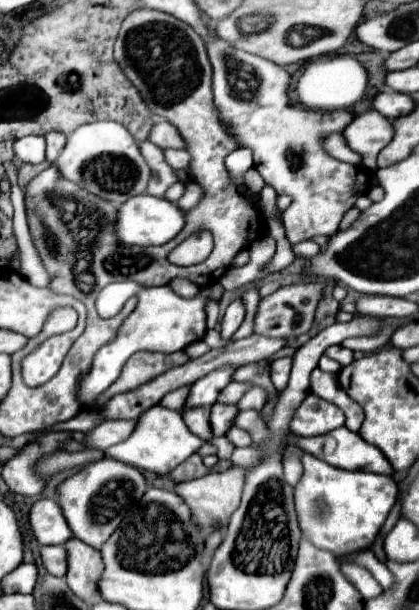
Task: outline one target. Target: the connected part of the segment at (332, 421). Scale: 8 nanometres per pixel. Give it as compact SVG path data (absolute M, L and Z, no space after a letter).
M309 393L303 399L303 403L293 411L289 429L297 435L311 437L343 427L343 423L345 423L345 415L337 405Z

